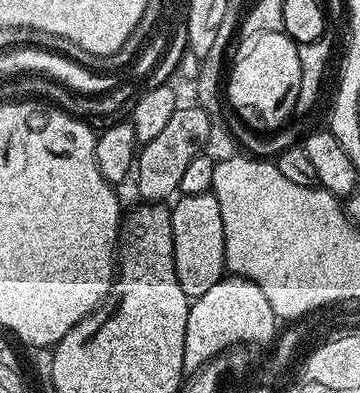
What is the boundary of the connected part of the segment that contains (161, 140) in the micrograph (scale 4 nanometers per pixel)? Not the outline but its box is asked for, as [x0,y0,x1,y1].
[137,107,211,203]

